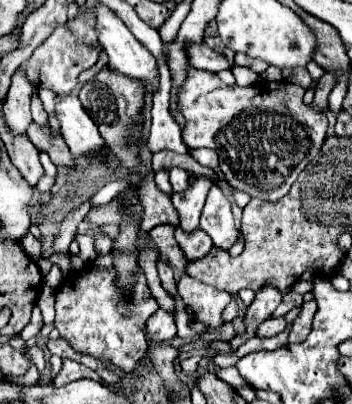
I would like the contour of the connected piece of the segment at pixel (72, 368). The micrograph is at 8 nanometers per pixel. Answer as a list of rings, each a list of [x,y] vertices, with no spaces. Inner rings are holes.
[[[65,360],[65,362],[63,362],[63,370],[55,376],[53,384],[55,384],[55,386],[65,386],[65,384],[69,384],[69,382],[73,382],[73,380],[79,380],[79,378],[93,378],[95,382],[101,382],[103,386],[115,388],[115,384],[107,384],[107,382],[103,382],[93,370],[81,366],[81,364],[73,362],[73,360]]]

